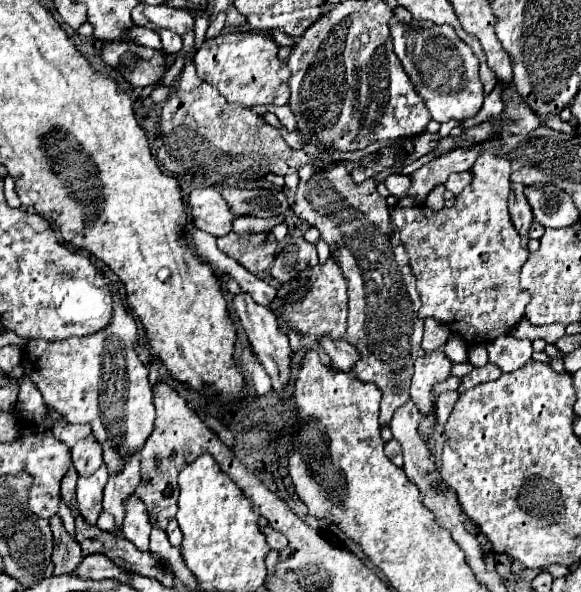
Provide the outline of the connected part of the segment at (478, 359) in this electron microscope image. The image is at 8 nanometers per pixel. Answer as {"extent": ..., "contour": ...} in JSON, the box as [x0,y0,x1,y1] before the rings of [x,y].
{"extent":[468,346,488,366],"contour":[[[476,346],[476,348],[472,348],[470,352],[468,352],[468,358],[470,358],[470,364],[472,366],[486,366],[488,364],[488,352],[486,352],[486,346]]]}

